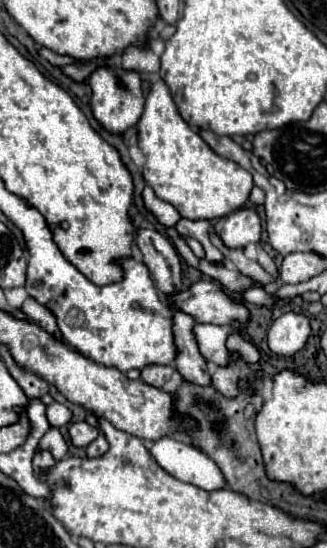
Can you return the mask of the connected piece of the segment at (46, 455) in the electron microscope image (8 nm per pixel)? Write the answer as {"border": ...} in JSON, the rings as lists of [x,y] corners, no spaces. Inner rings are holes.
{"border":[[[35,450],[35,456],[33,456],[35,474],[39,474],[41,470],[49,470],[53,464],[55,464],[55,460],[53,460],[49,450]]]}

